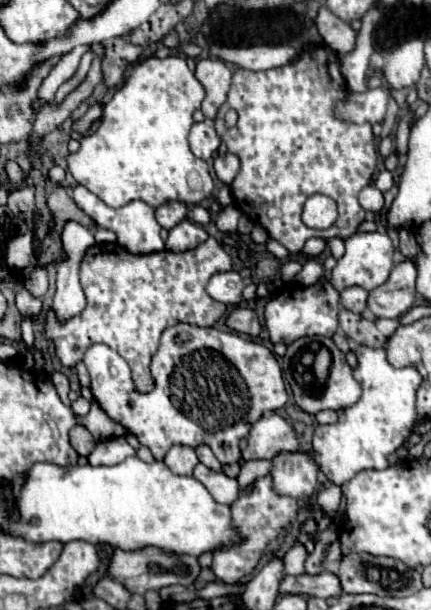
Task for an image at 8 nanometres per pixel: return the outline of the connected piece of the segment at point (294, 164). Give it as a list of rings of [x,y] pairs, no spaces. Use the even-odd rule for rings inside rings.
[[[312,45],[306,51],[302,51],[292,63],[274,67],[270,71],[256,73],[248,69],[236,69],[232,75],[232,87],[228,91],[228,97],[224,105],[218,109],[218,115],[214,119],[218,137],[228,147],[228,151],[240,159],[240,171],[230,185],[234,205],[254,223],[264,227],[270,239],[282,243],[292,255],[298,255],[306,239],[310,237],[346,239],[364,221],[364,209],[358,203],[358,193],[370,183],[372,173],[376,169],[378,153],[370,123],[358,125],[338,119],[334,115],[336,103],[342,101],[348,93],[338,61],[340,61],[338,53],[328,49],[328,45]],[[228,109],[234,109],[238,113],[238,123],[232,129],[224,127],[224,113]],[[314,193],[328,195],[338,205],[338,219],[328,229],[310,229],[300,219],[304,201]]]

